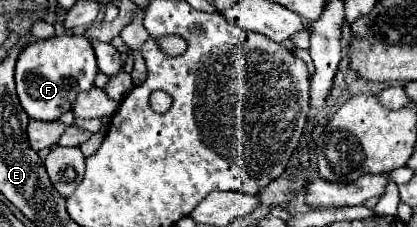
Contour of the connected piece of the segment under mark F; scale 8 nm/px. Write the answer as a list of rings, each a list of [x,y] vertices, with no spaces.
[[[53,36],[47,40],[37,40],[27,44],[17,58],[17,96],[29,118],[53,122],[71,110],[77,94],[93,88],[95,74],[95,52],[85,36]]]

